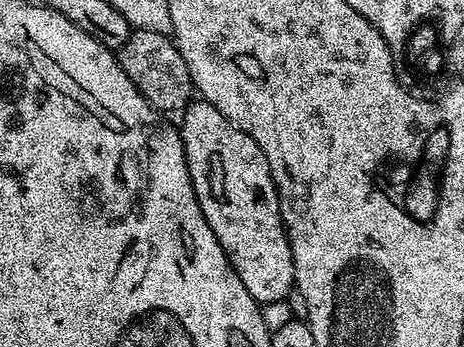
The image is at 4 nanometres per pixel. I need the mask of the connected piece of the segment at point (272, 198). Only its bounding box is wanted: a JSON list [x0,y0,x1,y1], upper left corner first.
[179,101,295,303]

